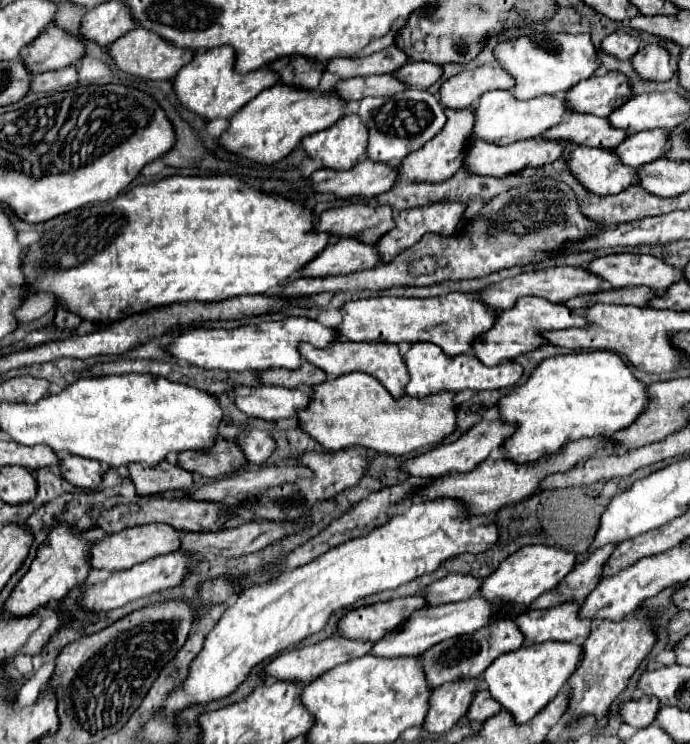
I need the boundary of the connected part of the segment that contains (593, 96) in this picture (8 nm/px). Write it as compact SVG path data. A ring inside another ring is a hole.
M606 73L580 81L570 91L566 91L564 101L572 113L608 117L610 111L620 107L630 95L632 91L628 89L626 77L622 73Z

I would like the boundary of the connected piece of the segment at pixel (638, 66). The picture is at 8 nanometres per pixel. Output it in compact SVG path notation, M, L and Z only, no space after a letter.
M646 45L632 57L634 71L644 81L668 81L674 71L670 69L670 55L660 45Z

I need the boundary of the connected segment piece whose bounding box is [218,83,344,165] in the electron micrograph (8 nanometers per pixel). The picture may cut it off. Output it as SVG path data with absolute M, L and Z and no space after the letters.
M276 83L270 89L264 89L258 97L254 97L230 117L230 125L220 135L218 145L254 163L272 165L284 159L302 141L304 135L318 133L336 123L336 119L340 119L344 113L342 105L344 103L338 103L338 99L330 99L330 95L316 91L314 95L302 95L302 91L290 91L290 87Z

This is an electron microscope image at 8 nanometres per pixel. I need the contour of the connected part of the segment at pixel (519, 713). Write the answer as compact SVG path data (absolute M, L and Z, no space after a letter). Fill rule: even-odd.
M550 641L540 645L522 645L520 649L494 659L482 677L488 683L492 699L496 699L502 709L514 717L516 725L522 725L538 715L556 697L556 693L564 687L566 679L578 667L580 657L582 649L574 643Z

